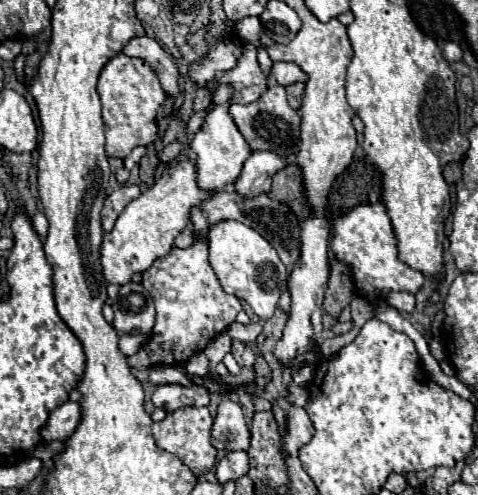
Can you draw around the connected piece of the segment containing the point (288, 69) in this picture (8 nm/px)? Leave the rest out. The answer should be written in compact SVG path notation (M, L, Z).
M274 63L270 79L278 85L292 85L296 81L306 83L306 73L302 73L302 69L294 63Z

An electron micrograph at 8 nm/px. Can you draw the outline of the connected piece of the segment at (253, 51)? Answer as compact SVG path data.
M242 41L244 49L242 49L242 57L238 57L238 65L230 71L224 71L216 83L224 83L230 85L234 89L230 103L254 103L266 89L266 75L260 71L260 65L256 61L258 55L258 47L252 43Z

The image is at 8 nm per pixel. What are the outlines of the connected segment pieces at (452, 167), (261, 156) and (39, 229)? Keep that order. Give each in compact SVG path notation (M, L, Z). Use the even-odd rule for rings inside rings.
M448 163L444 167L444 179L448 183L456 183L462 177L462 165L460 163Z
M256 151L244 163L244 169L234 183L234 189L240 197L252 199L260 193L268 193L272 185L272 175L282 169L286 161L270 151Z
M38 211L38 213L32 217L32 225L34 225L40 241L44 243L44 241L46 241L46 233L48 233L48 219L46 219L46 215Z

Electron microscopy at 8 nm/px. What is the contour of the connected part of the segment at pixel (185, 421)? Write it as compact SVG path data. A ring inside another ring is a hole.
M186 407L186 409L176 409L164 421L154 423L152 433L156 435L158 447L176 455L184 465L188 465L192 469L192 473L196 477L202 477L216 465L216 455L218 455L218 451L210 443L212 423L214 423L214 419L210 415L208 407Z

